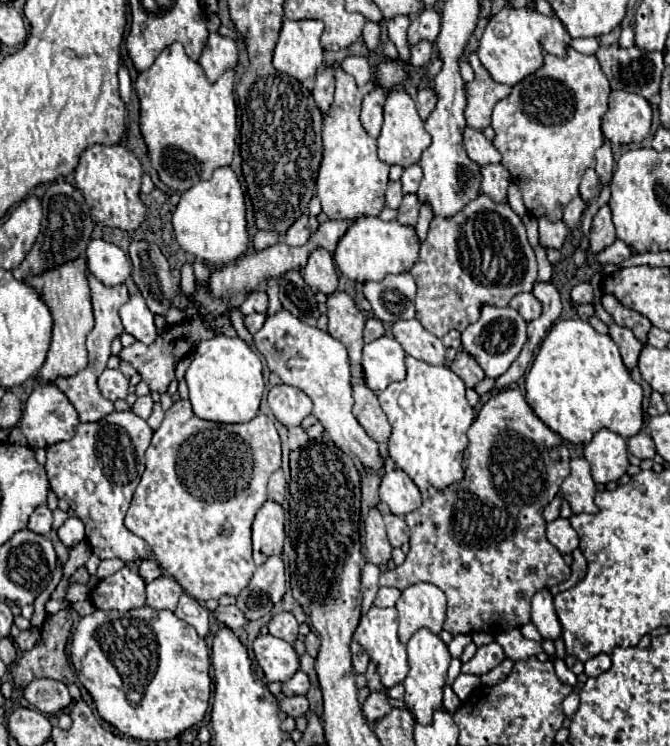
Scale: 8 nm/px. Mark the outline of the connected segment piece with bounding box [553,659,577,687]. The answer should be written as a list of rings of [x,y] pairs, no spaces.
[[[555,659],[553,663],[555,663],[555,671],[557,671],[557,677],[559,677],[563,683],[567,683],[567,685],[575,687],[575,685],[577,685],[577,677],[575,677],[575,673],[573,673],[573,671],[569,671],[569,669],[567,669],[565,661],[563,661],[563,659]]]

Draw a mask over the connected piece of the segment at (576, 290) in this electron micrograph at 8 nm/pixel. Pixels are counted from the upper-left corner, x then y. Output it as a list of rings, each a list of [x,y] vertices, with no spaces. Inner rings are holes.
[[[579,283],[571,290],[571,299],[577,304],[594,302],[593,288],[590,283]]]

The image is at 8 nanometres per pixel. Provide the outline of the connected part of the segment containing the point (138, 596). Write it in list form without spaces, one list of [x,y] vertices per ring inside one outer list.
[[[129,567],[119,569],[117,573],[99,581],[99,585],[91,591],[89,601],[95,609],[101,611],[131,611],[145,605],[145,581],[137,571]]]

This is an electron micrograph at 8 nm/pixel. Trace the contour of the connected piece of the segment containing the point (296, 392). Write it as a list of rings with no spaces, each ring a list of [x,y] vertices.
[[[291,385],[273,387],[267,395],[267,403],[275,419],[285,427],[299,425],[307,415],[311,415],[311,409],[313,409],[309,395]]]

